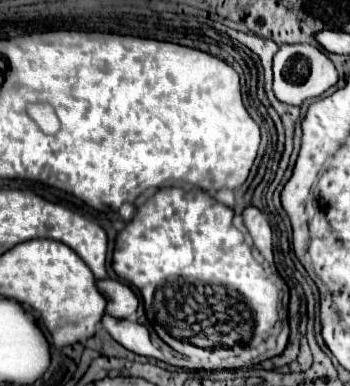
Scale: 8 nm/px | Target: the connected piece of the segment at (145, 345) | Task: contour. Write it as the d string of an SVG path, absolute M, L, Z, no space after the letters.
M104 315L102 317L102 327L120 343L124 345L128 351L132 353L140 353L144 357L154 357L158 361L168 361L166 355L152 345L150 341L150 333L144 325L136 323L136 321L128 321L128 319L116 319L112 315Z

